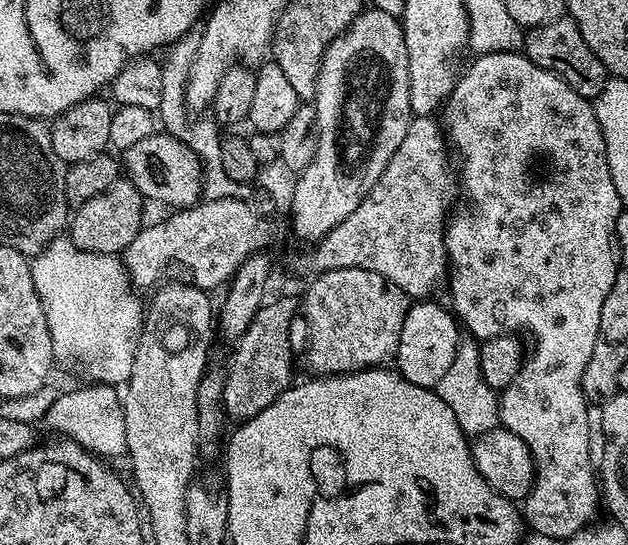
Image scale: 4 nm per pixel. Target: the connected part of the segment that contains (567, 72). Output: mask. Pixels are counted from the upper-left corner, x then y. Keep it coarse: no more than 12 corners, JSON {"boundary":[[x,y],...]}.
{"boundary":[[569,16],[525,34],[533,64],[582,98],[609,77]]}

